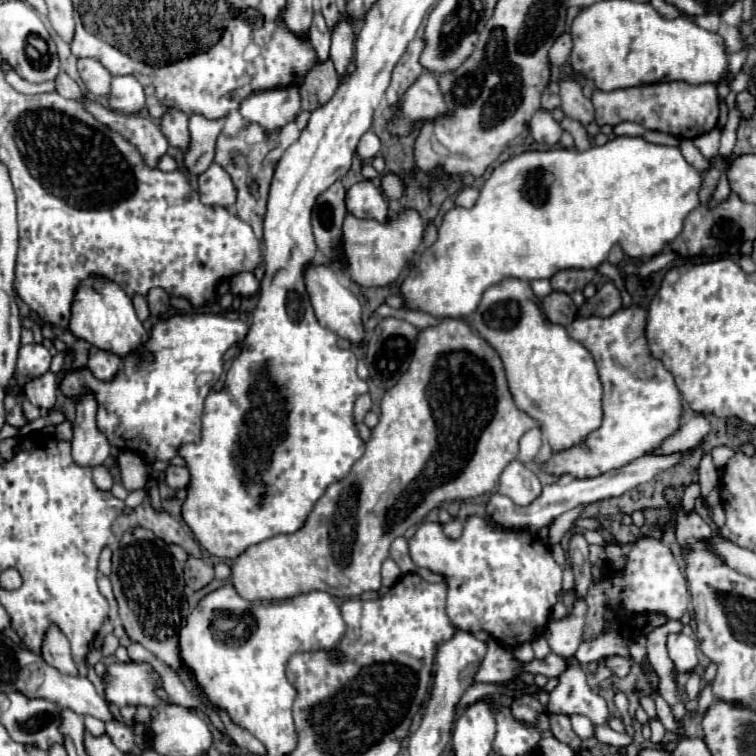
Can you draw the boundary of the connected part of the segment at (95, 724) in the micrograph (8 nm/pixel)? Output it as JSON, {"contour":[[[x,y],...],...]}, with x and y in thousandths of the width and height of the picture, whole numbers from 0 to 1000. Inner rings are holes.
{"contour":[[[119,946],[111,948],[111,959],[114,959],[116,970],[124,972],[124,975],[132,975],[132,972],[138,970],[138,956],[132,956],[130,951],[124,951],[124,948],[119,948]]]}

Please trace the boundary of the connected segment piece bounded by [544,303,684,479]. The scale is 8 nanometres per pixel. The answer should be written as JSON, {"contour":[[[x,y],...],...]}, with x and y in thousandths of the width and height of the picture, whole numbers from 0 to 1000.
{"contour":[[[847,403],[817,409],[807,419],[762,419],[749,438],[765,454],[770,454],[786,472],[799,512],[799,557],[796,565],[759,594],[749,599],[733,599],[720,615],[722,626],[746,628],[754,626],[765,634],[791,631],[833,610],[862,599],[886,575],[902,565],[905,528],[889,493],[860,470],[852,448],[857,411]]]}

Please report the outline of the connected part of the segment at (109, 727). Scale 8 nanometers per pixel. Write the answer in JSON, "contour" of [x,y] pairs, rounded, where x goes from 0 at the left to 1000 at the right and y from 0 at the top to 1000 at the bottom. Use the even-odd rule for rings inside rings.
{"contour":[[[156,954],[140,956],[140,972],[148,978],[148,983],[151,983],[161,996],[172,996],[172,993],[180,991],[175,967],[172,967],[169,962],[164,962],[161,956],[156,956]]]}

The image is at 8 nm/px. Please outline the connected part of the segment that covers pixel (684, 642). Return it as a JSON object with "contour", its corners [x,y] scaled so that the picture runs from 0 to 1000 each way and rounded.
{"contour":[[[905,837],[884,843],[884,864],[892,874],[894,890],[913,890],[923,880],[923,853]]]}

